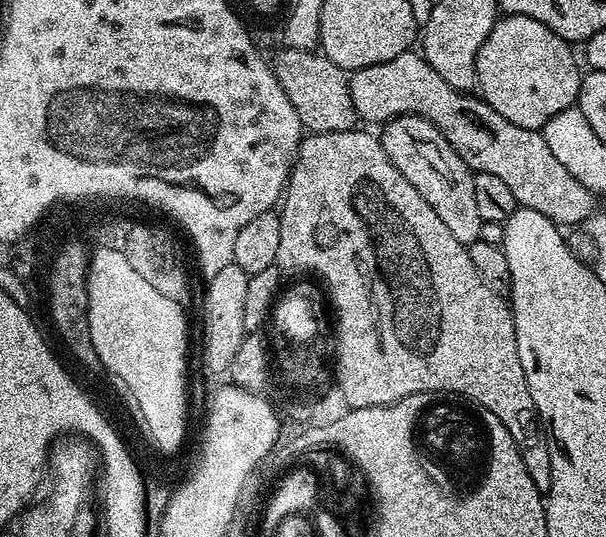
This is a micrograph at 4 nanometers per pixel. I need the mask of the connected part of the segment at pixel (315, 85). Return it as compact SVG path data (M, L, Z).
M290 47L273 59L275 77L297 111L304 130L310 133L332 133L345 131L356 126L358 117L353 107L350 78L322 52Z

